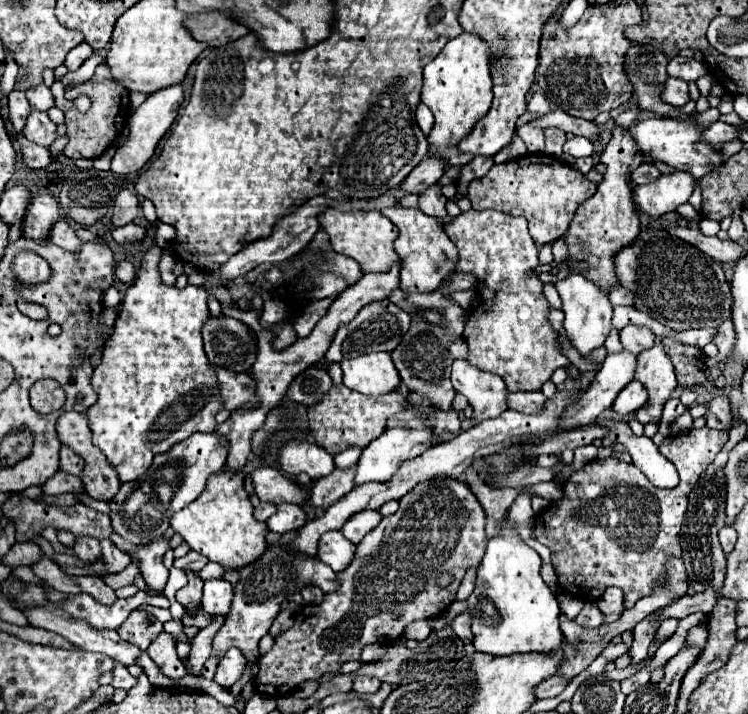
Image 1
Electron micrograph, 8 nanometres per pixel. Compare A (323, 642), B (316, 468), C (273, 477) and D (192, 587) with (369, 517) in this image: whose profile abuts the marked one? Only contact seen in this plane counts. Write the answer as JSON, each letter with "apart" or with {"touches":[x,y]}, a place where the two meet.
{"A":{"touches":[369,531]},"B":"apart","C":"apart","D":"apart"}

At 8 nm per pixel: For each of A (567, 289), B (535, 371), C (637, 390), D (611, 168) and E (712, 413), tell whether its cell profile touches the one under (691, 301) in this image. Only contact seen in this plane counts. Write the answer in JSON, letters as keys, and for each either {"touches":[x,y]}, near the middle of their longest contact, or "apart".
{"A":"apart","B":"apart","C":"apart","D":{"touches":[617,251]},"E":"apart"}

